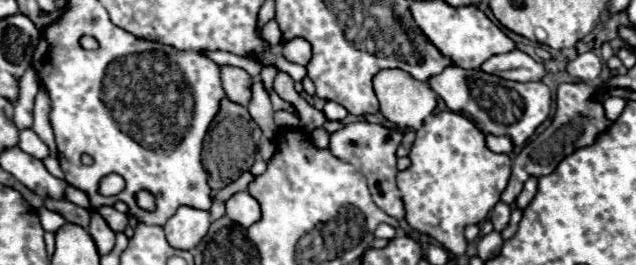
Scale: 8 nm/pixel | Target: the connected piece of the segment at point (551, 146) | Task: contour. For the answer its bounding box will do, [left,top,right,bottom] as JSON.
[501,83,611,205]

